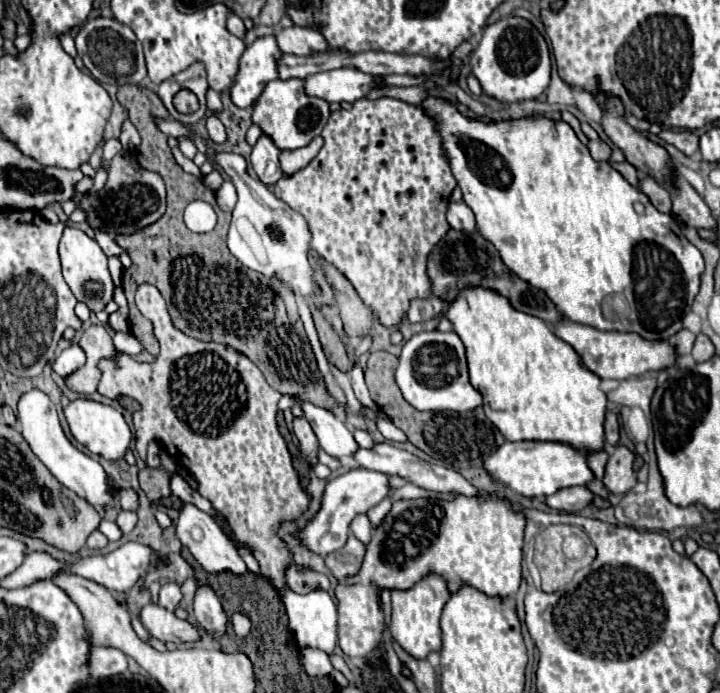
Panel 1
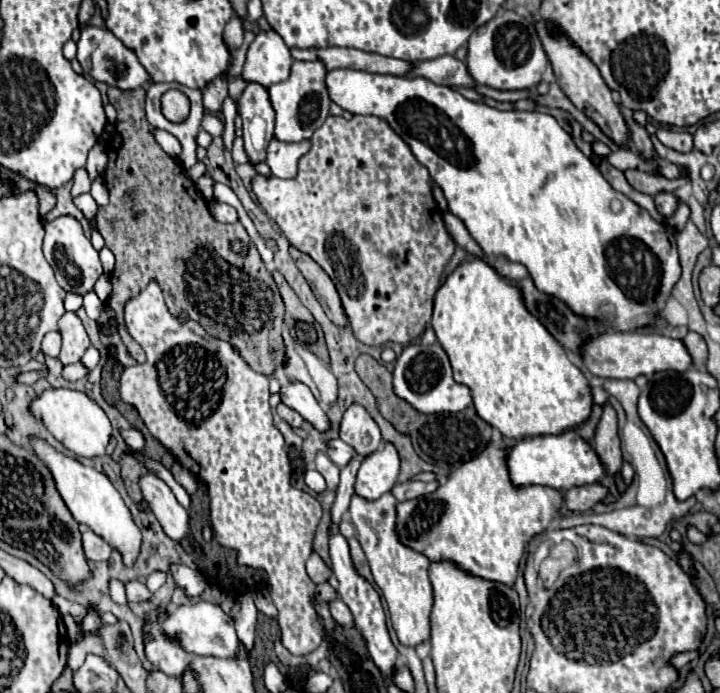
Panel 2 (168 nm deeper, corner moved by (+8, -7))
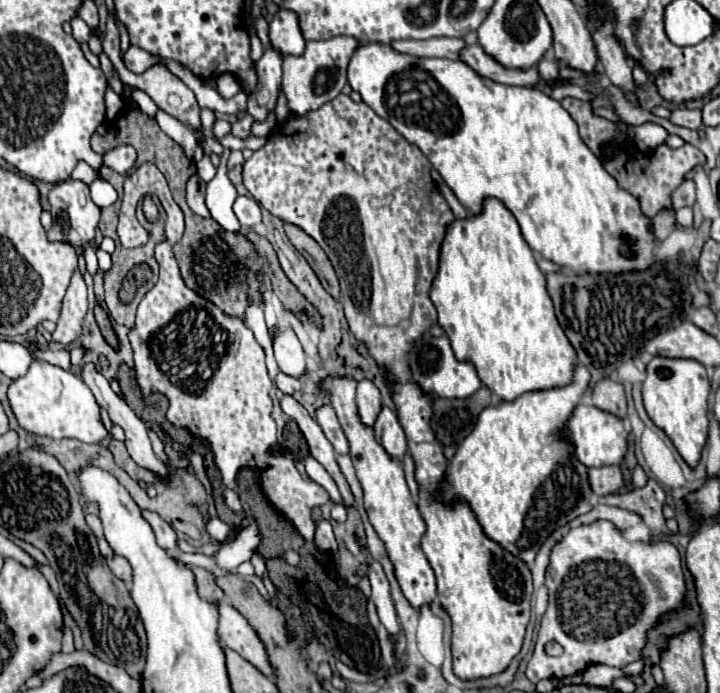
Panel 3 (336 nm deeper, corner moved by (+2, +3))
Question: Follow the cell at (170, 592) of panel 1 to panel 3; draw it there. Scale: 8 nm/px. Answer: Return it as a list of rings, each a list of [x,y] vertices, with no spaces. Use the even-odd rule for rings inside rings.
[[[114,556],[110,562],[108,562],[108,566],[110,566],[110,570],[124,582],[124,584],[132,584],[132,566],[124,560],[124,558],[120,558],[120,556]]]

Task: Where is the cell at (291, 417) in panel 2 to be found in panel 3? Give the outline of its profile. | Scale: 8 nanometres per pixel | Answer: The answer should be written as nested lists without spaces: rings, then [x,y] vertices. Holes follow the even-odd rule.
[[[280,372],[278,378],[276,378],[276,386],[278,386],[280,392],[290,394],[290,396],[294,396],[294,392],[300,392],[300,388],[302,388],[300,380],[294,380],[292,376],[286,376],[286,374],[282,374],[282,372]]]

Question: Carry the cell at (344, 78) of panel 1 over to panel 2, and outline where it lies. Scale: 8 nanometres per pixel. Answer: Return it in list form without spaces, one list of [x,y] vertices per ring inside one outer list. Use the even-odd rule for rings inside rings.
[[[330,70],[326,76],[326,84],[328,84],[328,94],[332,98],[332,102],[336,102],[338,106],[342,106],[344,110],[352,112],[352,114],[372,114],[378,116],[382,120],[386,120],[392,130],[410,146],[414,158],[428,168],[430,178],[442,188],[446,200],[448,200],[448,208],[454,216],[458,216],[466,230],[470,232],[470,236],[480,244],[480,248],[484,250],[486,256],[504,256],[510,262],[520,262],[528,268],[534,284],[538,290],[552,294],[560,300],[564,300],[576,314],[584,314],[584,316],[594,316],[598,318],[598,310],[606,308],[608,302],[612,304],[612,322],[610,326],[614,330],[636,330],[636,328],[646,328],[654,322],[656,316],[660,316],[664,310],[666,300],[670,298],[670,292],[674,288],[674,284],[680,278],[680,262],[678,262],[678,250],[676,250],[676,242],[674,236],[670,234],[670,230],[664,224],[658,224],[656,220],[650,218],[650,214],[640,208],[636,202],[632,202],[630,198],[626,198],[624,194],[616,192],[600,174],[600,170],[592,164],[592,160],[588,156],[584,156],[578,146],[574,144],[572,136],[558,124],[558,120],[550,114],[542,114],[542,112],[522,112],[522,110],[498,110],[492,108],[484,102],[472,102],[466,100],[460,92],[456,92],[450,86],[440,86],[434,82],[428,82],[428,78],[406,78],[406,76],[392,76],[392,74],[372,74],[366,70]],[[612,200],[620,200],[622,204],[622,212],[612,212],[610,210],[610,202]]]

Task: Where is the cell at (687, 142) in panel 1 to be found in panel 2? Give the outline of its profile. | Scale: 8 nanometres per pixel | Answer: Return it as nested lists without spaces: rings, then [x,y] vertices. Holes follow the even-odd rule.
[[[660,128],[656,132],[658,140],[668,146],[674,148],[678,152],[690,152],[692,150],[692,134],[684,132],[684,130],[668,130],[668,128]]]

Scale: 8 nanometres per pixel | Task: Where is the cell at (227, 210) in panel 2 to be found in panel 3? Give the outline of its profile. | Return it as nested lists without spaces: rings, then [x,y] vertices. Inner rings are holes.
[[[238,196],[236,198],[234,214],[238,216],[238,220],[240,220],[240,224],[244,228],[252,228],[252,226],[256,226],[262,220],[260,204],[254,198],[250,198],[250,196]]]

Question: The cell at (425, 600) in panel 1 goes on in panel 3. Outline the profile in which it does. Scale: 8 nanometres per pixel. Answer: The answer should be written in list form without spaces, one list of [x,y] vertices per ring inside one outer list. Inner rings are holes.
[[[328,378],[324,382],[324,388],[330,390],[330,394],[332,394],[332,408],[336,410],[338,420],[344,428],[344,434],[350,442],[350,458],[354,462],[356,476],[364,490],[364,508],[366,508],[368,520],[386,546],[386,552],[394,566],[394,574],[400,584],[400,590],[412,608],[430,606],[436,598],[436,578],[434,578],[434,570],[430,568],[430,562],[426,560],[426,556],[420,548],[422,536],[426,532],[426,524],[418,512],[416,502],[410,496],[410,490],[404,480],[402,464],[398,460],[390,460],[390,456],[386,456],[384,448],[374,440],[372,428],[366,428],[360,424],[358,410],[354,404],[354,394],[356,394],[354,380]]]

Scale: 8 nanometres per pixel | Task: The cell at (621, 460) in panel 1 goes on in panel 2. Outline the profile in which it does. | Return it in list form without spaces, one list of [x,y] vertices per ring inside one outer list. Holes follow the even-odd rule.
[[[610,402],[602,406],[602,418],[594,432],[594,446],[598,456],[606,464],[606,472],[616,474],[622,468],[622,452],[620,452],[620,438],[618,438],[618,418]]]

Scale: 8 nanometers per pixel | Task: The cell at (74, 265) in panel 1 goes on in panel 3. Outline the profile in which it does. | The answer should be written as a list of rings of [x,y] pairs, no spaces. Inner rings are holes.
[[[66,180],[58,186],[54,186],[54,190],[50,192],[50,206],[52,206],[52,210],[50,210],[52,218],[54,218],[54,224],[48,230],[50,242],[70,244],[76,250],[78,256],[84,254],[86,246],[92,246],[94,252],[98,250],[94,232],[96,232],[96,226],[98,226],[98,220],[100,220],[100,208],[90,200],[90,192],[88,192],[88,186],[84,182]]]

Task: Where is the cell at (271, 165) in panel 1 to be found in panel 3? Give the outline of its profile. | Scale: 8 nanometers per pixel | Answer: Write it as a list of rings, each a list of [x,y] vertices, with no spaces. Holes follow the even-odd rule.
[[[266,48],[262,58],[256,64],[258,84],[248,96],[246,112],[256,120],[262,122],[268,118],[270,112],[276,108],[276,100],[282,88],[282,58],[272,48]]]

